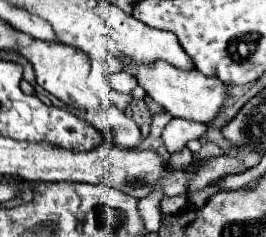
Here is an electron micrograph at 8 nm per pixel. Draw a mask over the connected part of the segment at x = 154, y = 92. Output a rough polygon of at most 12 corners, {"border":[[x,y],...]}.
{"border":[[122,60],[146,94],[206,124],[228,94],[216,78],[164,60]]}

